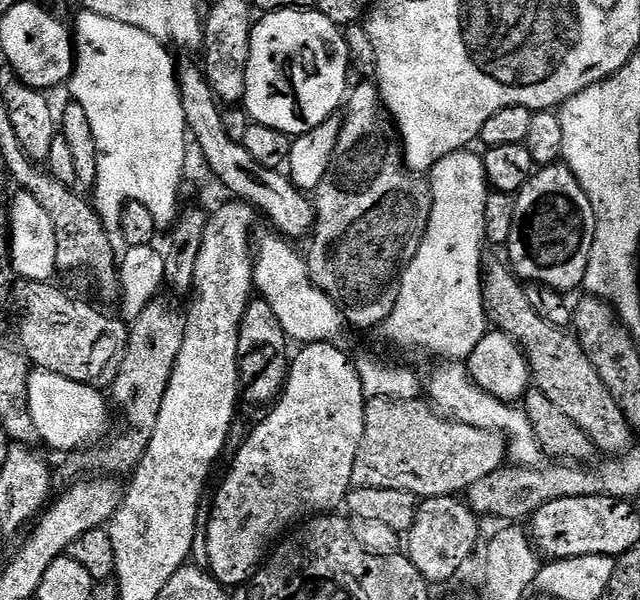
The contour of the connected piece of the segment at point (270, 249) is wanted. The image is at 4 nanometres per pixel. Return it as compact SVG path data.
M279 236L264 237L258 241L254 253L252 280L259 296L274 311L285 337L293 342L311 343L313 341L337 340L343 329L346 329L344 314L319 287L312 282L308 273L308 263L291 249L287 240Z

